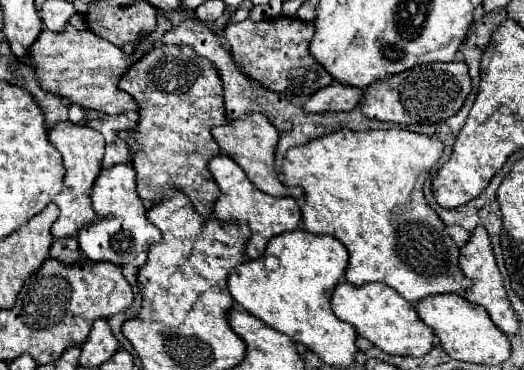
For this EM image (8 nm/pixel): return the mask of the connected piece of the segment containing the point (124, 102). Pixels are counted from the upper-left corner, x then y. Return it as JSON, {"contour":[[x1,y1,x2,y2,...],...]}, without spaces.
{"contour":[[67,24,63,32,43,30,29,48,29,58,35,62,35,76,45,92,103,114,123,114,125,110,137,112,135,100,117,86,123,70,131,66,131,62,117,46,93,36,91,30,77,30,71,24]]}

